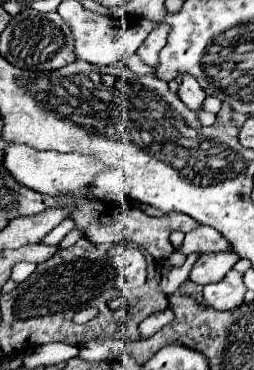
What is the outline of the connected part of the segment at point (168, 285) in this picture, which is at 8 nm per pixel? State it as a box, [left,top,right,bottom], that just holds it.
[161,253,201,295]

